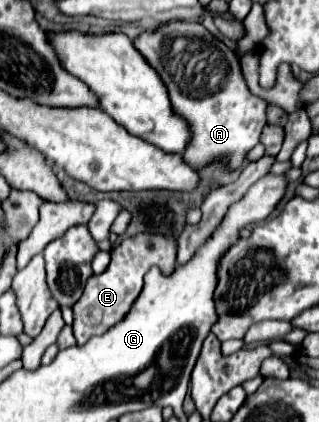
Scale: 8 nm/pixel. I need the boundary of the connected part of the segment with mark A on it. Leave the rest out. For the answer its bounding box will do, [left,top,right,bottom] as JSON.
[134,20,266,170]

